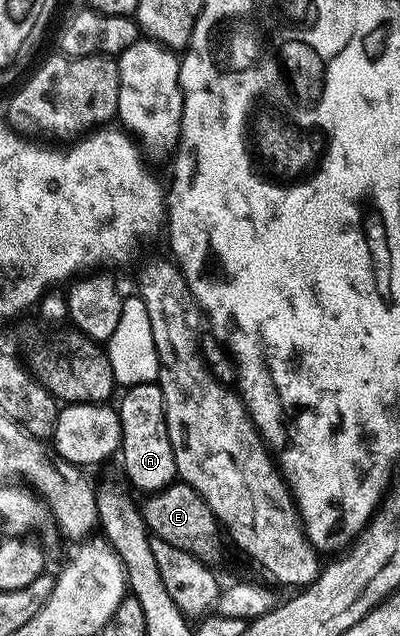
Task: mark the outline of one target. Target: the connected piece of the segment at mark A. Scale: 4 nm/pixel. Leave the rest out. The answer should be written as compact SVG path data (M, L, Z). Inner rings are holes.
M158 383L133 384L117 403L119 425L123 431L121 457L123 456L123 472L128 476L132 489L140 488L143 494L159 492L176 479L173 446L169 442L169 430L165 422L163 395Z

